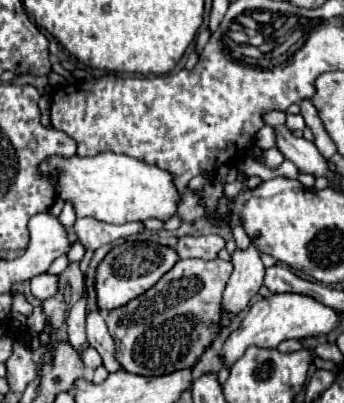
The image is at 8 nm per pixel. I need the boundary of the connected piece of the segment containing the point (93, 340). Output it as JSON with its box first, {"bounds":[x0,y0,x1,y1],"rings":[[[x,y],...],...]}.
{"bounds":[87,310,121,372],"rings":[[[93,310],[89,312],[87,316],[87,342],[101,354],[103,358],[103,366],[109,370],[109,372],[117,372],[121,366],[115,358],[115,342],[105,326],[105,320],[101,316],[99,310]]]}

